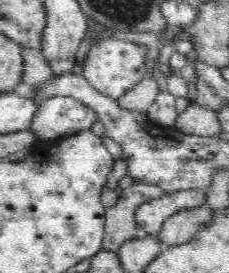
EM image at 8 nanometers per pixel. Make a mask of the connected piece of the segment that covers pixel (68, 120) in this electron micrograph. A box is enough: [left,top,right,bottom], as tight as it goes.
[30,96,98,144]

